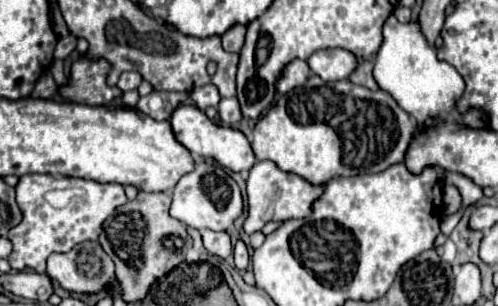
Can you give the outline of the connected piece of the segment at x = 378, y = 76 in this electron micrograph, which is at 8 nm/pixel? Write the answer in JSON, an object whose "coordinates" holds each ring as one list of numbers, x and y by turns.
{"coordinates":[[418,20,384,24,384,40,374,60,374,80,420,124,426,124,426,118,442,120,444,114,450,116,464,94,464,78,452,64,438,58,438,48,428,44]]}

